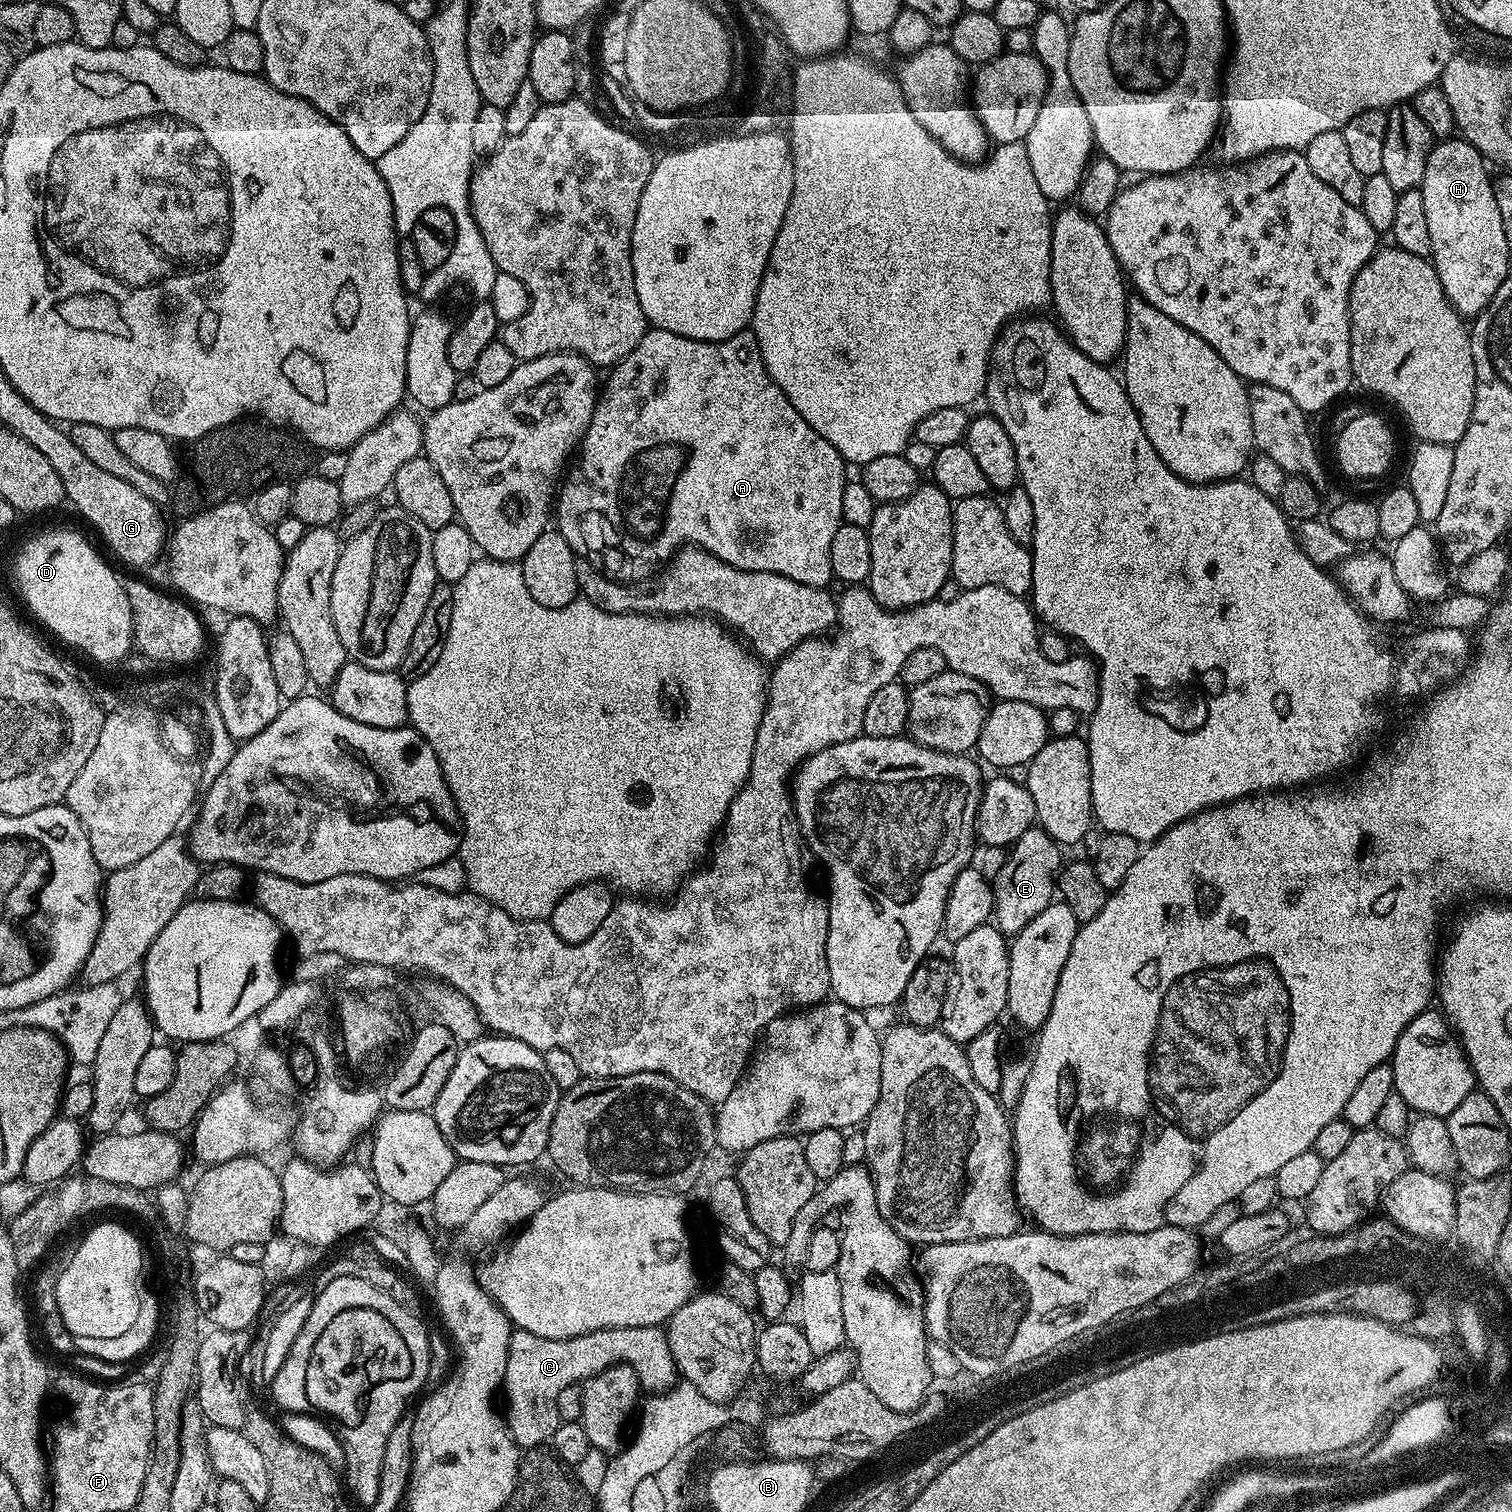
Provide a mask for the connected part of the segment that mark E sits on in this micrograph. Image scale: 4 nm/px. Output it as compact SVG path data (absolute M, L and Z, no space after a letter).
M1039 826L1026 830L1015 844L1007 849L1005 865L992 881L992 893L996 903L994 923L1005 937L1011 938L1026 930L1031 920L1038 918L1038 914L1042 914L1042 910L1046 910L1046 906L1054 902L1062 867L1060 852L1061 845L1052 840L1050 834L1046 834Z

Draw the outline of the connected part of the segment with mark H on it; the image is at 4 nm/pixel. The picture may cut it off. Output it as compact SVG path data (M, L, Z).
M1444 138L1439 142L1433 143L1432 153L1426 162L1424 181L1419 186L1422 198L1426 202L1426 223L1430 225L1431 262L1436 267L1436 273L1442 282L1442 290L1446 294L1448 303L1454 305L1457 312L1465 318L1475 318L1490 303L1498 290L1498 286L1502 286L1506 274L1510 271L1510 264L1508 264L1510 250L1506 246L1506 233L1502 231L1502 213L1498 210L1498 202L1494 202L1494 190L1492 189L1493 177L1491 175L1488 176L1487 166L1489 167L1486 163L1486 157L1473 144L1469 144L1467 140L1463 138Z

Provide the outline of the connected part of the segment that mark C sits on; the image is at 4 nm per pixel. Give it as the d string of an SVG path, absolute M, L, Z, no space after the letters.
M663 1327L603 1328L574 1338L538 1338L538 1334L513 1331L506 1358L502 1400L508 1403L506 1423L516 1447L531 1450L551 1441L560 1420L556 1399L566 1386L583 1385L611 1364L629 1364L645 1393L666 1392L677 1383L676 1362Z

